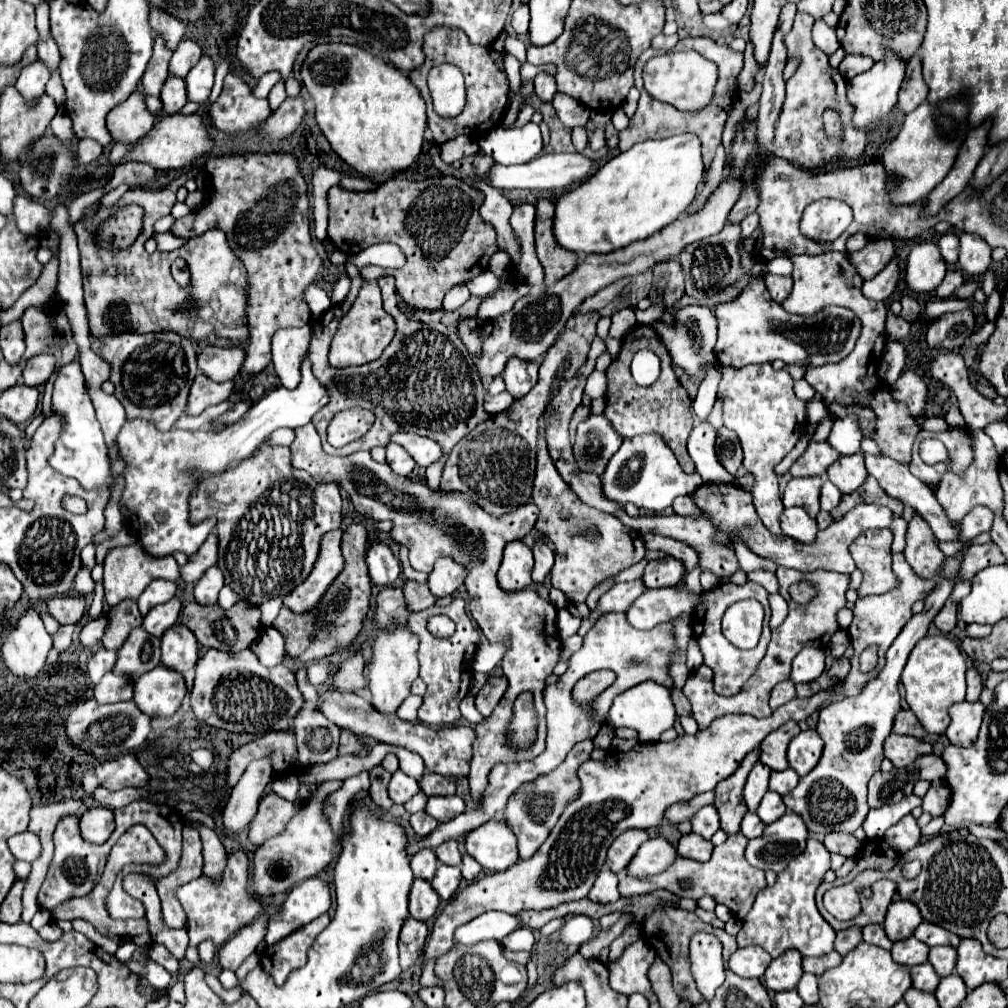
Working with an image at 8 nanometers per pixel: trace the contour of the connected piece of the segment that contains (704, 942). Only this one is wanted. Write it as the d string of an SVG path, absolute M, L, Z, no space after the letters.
M696 933L690 941L690 961L692 975L704 999L714 997L714 991L724 983L724 961L722 961L722 943L708 933Z

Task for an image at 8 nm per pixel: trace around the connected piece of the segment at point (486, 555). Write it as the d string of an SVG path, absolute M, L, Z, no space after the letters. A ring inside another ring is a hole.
M304 425L296 429L296 439L290 445L292 451L292 465L296 469L308 471L316 481L334 481L348 491L354 499L354 507L358 513L380 519L392 521L394 529L390 537L398 543L410 547L410 563L418 571L430 573L434 561L442 555L454 557L458 563L468 567L466 589L470 591L470 611L480 629L484 631L488 641L502 641L508 633L512 635L512 647L502 659L504 677L508 679L508 691L496 705L494 713L482 719L476 731L476 743L472 745L472 761L470 761L470 797L474 803L480 803L482 793L488 787L488 775L496 763L508 763L516 759L534 759L544 751L546 745L546 707L544 707L544 679L552 673L558 663L560 655L560 637L556 631L556 607L544 597L538 595L534 589L522 591L504 591L496 587L496 571L502 559L502 549L506 543L514 539L522 539L536 523L538 507L534 503L526 503L518 507L514 513L504 517L492 517L484 513L474 501L470 501L464 493L444 493L444 491L430 491L422 483L414 483L408 477L396 475L386 463L376 463L368 451L358 451L354 455L338 457L326 455L320 445L320 437L314 425ZM530 691L534 695L534 705L538 711L538 739L532 749L526 751L510 751L502 747L506 725L510 721L510 703L524 693Z

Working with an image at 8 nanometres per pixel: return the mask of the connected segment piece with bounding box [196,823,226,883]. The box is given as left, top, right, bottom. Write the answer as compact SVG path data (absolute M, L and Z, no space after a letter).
M196 823L200 825L200 835L202 835L202 843L204 843L204 875L208 879L212 879L214 883L220 883L220 875L226 867L226 851L218 839L218 835L208 829L206 825L202 823Z

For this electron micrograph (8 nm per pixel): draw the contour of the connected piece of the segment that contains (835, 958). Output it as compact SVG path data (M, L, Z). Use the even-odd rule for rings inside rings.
M830 951L824 957L822 955L820 957L804 957L802 967L804 967L804 971L814 973L816 977L820 977L826 969L832 969L832 967L840 965L840 961L842 961L842 955L838 951Z

